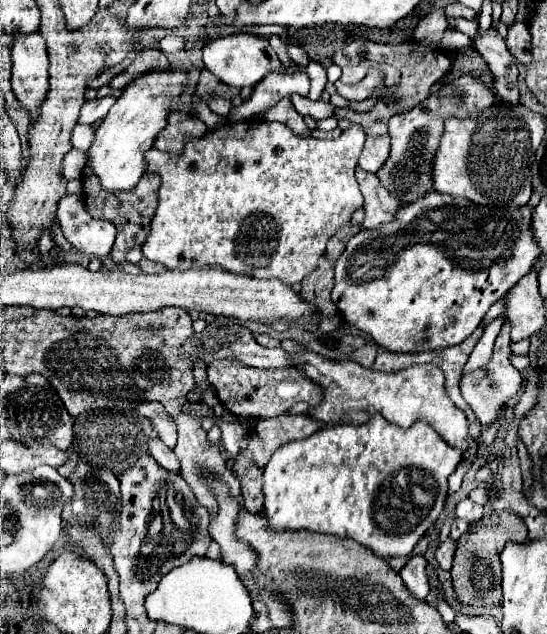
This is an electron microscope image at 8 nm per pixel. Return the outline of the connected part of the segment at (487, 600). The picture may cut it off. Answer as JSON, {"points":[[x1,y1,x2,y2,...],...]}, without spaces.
{"points":[[509,509,483,515,481,521,477,521,477,525,471,525,471,529,457,541,451,577,453,577,455,595,461,603,497,605,501,601,501,561,499,561,499,555,501,555,507,541,527,541,525,521]]}

